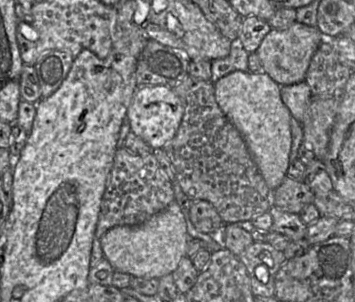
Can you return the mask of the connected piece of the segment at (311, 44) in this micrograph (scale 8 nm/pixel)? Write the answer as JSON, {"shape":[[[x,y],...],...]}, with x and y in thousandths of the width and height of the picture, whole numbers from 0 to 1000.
{"shape":[[[831,70],[823,83],[817,83],[806,96],[763,96],[761,106],[755,106],[755,113],[744,123],[732,152],[727,156],[727,162],[718,172],[732,192],[741,238],[752,242],[789,285],[820,281],[820,278],[842,275],[842,272],[851,272],[859,265],[862,238],[870,222],[873,202],[876,202],[885,175],[899,159],[904,139],[910,136],[910,123],[935,123],[935,119],[910,119],[907,109],[901,106],[901,99],[890,86],[868,86],[868,83]]]}

